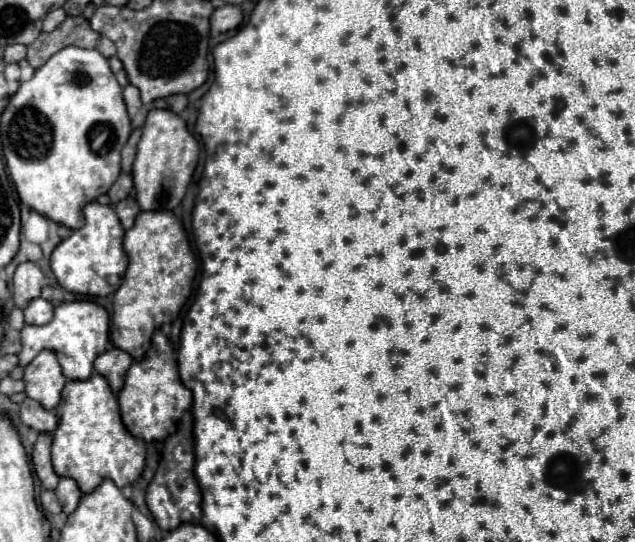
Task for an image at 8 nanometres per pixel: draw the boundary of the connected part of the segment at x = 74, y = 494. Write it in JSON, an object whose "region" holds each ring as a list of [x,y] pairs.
{"region":[[[61,478],[59,480],[59,486],[55,490],[61,506],[63,506],[63,512],[69,516],[73,514],[73,510],[77,510],[81,498],[83,498],[83,492],[77,488],[75,480],[73,478]]]}

